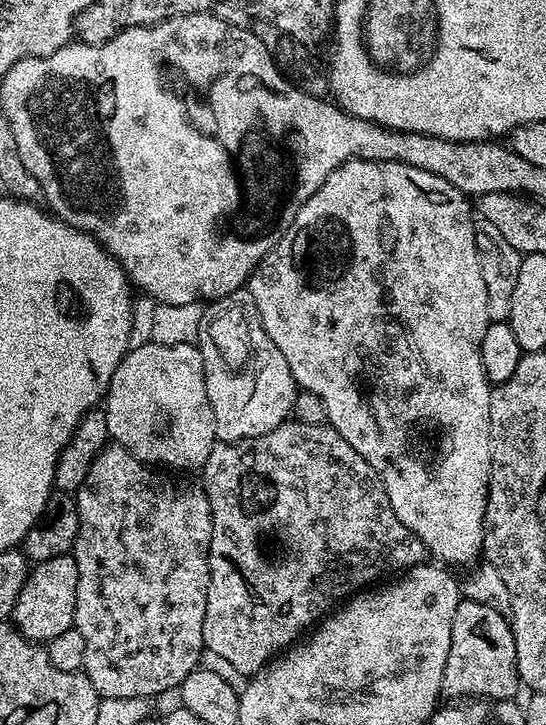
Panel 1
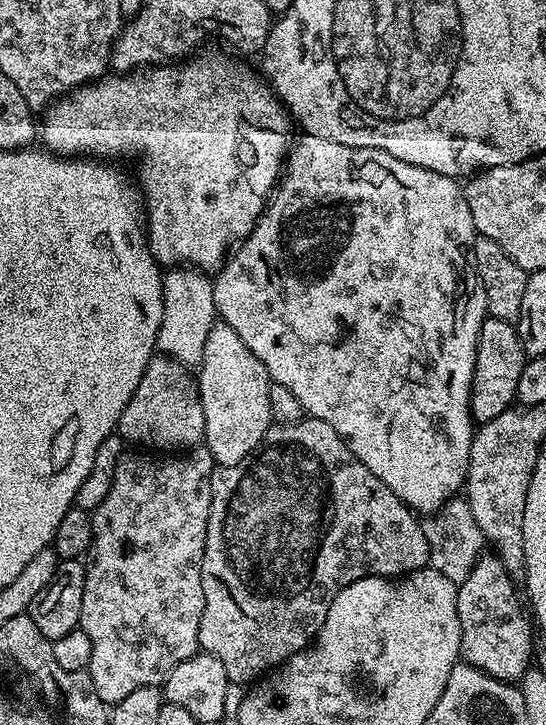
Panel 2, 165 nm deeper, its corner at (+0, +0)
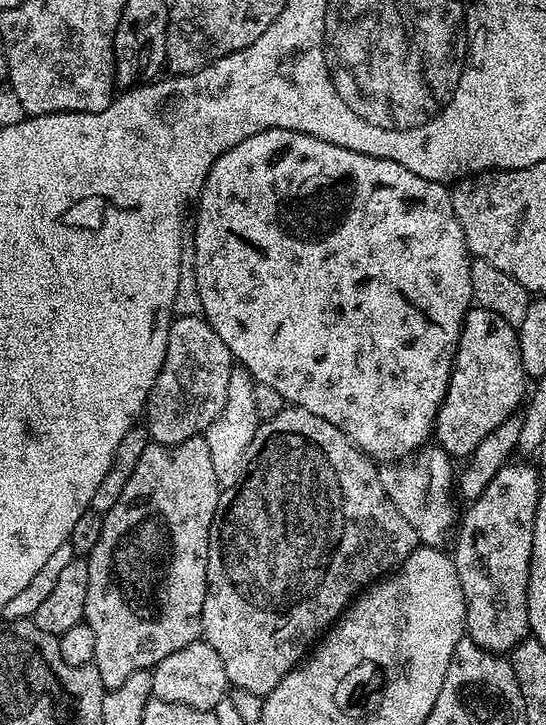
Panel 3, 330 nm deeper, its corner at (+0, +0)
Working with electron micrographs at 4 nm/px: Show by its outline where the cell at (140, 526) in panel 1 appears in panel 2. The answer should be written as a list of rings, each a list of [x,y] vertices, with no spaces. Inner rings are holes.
[[[197,446],[183,454],[146,454],[150,456],[121,456],[114,470],[114,486],[110,486],[110,494],[106,494],[102,506],[98,506],[92,517],[92,546],[86,553],[86,571],[84,589],[82,590],[82,614],[79,628],[90,638],[90,662],[87,666],[88,677],[94,682],[94,690],[98,698],[102,698],[105,706],[114,706],[134,694],[134,690],[155,688],[163,685],[165,678],[178,666],[178,662],[186,662],[186,658],[195,656],[201,651],[198,630],[202,622],[204,595],[202,594],[202,558],[206,546],[206,526],[210,518],[210,502],[212,501],[212,474],[214,461],[207,446]]]

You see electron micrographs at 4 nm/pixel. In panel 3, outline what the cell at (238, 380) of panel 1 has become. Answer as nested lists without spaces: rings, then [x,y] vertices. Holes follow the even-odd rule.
[[[241,366],[233,367],[230,374],[230,386],[226,386],[226,406],[222,406],[222,414],[210,422],[204,431],[206,446],[210,446],[210,459],[214,465],[214,478],[218,478],[221,489],[234,487],[244,476],[248,447],[261,425],[258,410],[254,410],[254,390],[257,383]]]

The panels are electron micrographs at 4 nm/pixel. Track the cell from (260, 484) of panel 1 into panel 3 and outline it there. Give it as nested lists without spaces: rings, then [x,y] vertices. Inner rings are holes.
[[[285,406],[278,418],[263,421],[257,428],[254,438],[248,447],[244,476],[232,488],[225,488],[220,493],[218,510],[214,514],[214,522],[210,530],[208,543],[208,593],[202,606],[202,622],[200,631],[203,643],[218,650],[218,658],[226,666],[226,678],[232,688],[250,690],[250,694],[265,697],[286,678],[286,674],[309,655],[310,649],[323,637],[324,633],[344,615],[345,608],[360,595],[361,591],[377,580],[399,569],[411,552],[416,551],[418,539],[413,526],[402,518],[398,507],[387,497],[379,480],[379,467],[371,456],[361,452],[352,440],[338,430],[326,418],[318,418],[318,414],[310,414],[310,410],[302,410],[295,406]]]

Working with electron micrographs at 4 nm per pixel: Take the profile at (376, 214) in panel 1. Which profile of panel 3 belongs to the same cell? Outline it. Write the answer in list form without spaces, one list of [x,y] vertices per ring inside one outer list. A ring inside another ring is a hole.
[[[271,128],[265,132],[254,134],[242,142],[238,142],[238,146],[226,150],[216,159],[210,174],[206,178],[204,188],[200,191],[198,197],[199,204],[200,209],[195,209],[194,212],[197,226],[193,238],[193,248],[196,251],[196,274],[198,294],[201,295],[202,315],[214,330],[214,334],[218,334],[218,338],[222,338],[222,342],[226,342],[233,361],[247,369],[257,384],[265,384],[266,386],[271,386],[273,390],[278,390],[278,394],[282,394],[282,398],[289,405],[301,408],[302,410],[310,410],[310,414],[318,414],[318,418],[326,418],[326,422],[338,426],[338,430],[342,430],[342,434],[346,434],[353,444],[361,452],[371,456],[373,461],[398,461],[404,457],[411,457],[417,450],[424,448],[433,435],[436,427],[436,415],[448,389],[450,374],[452,373],[452,363],[456,357],[456,347],[460,341],[460,331],[464,325],[464,316],[474,304],[472,287],[470,286],[470,266],[472,265],[473,257],[466,246],[466,238],[462,234],[462,226],[454,214],[451,191],[441,181],[418,178],[414,174],[410,174],[410,170],[406,170],[406,166],[398,166],[398,162],[390,162],[382,158],[358,154],[354,150],[346,150],[342,146],[334,146],[330,142],[322,142],[318,138],[307,136],[294,130]]]

